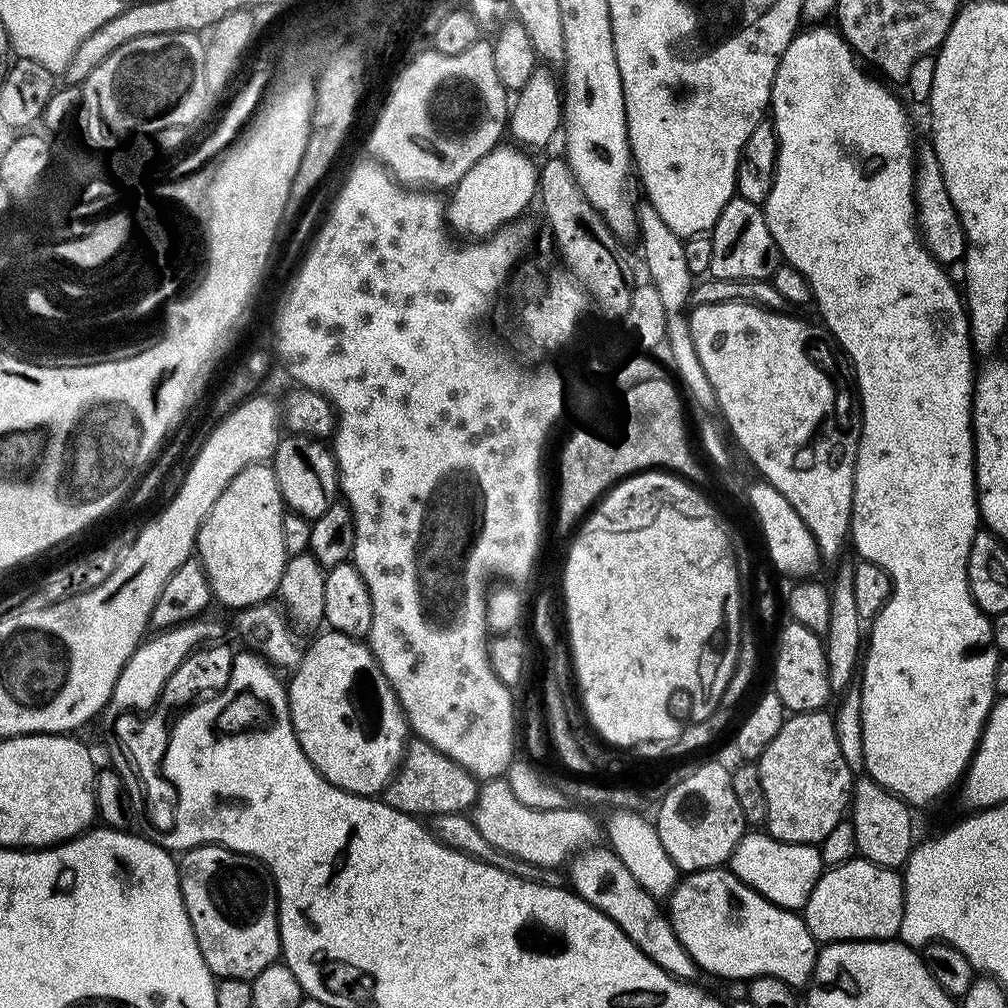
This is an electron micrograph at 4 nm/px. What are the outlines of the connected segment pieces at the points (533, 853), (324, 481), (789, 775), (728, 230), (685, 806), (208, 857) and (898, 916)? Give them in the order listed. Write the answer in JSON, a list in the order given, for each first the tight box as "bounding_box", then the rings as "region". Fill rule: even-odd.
[{"bounding_box":[470,778,601,868],"region":[[[493,778],[479,785],[470,817],[482,837],[498,850],[538,867],[560,868],[567,865],[575,853],[593,847],[599,841],[596,839],[601,839],[601,825],[596,825],[591,814],[591,811],[580,806],[532,809],[514,796],[506,779]]]},{"bounding_box":[270,434,338,521],"region":[[[288,434],[276,444],[270,467],[278,482],[280,497],[289,512],[297,512],[302,518],[314,521],[326,514],[328,505],[333,503],[338,488],[336,460],[332,449],[323,439],[308,434]]]},{"bounding_box":[758,711,854,844],"region":[[[827,711],[798,712],[789,715],[782,730],[774,734],[774,742],[766,746],[761,754],[758,767],[762,791],[766,796],[768,817],[766,831],[775,840],[787,844],[815,844],[830,834],[845,819],[852,799],[854,775],[848,760],[844,757],[844,748],[840,745],[840,736],[836,733],[836,724],[827,716]]]},{"bounding_box":[710,194,782,281],"region":[[[737,194],[732,201],[725,206],[718,222],[712,227],[712,241],[714,242],[714,255],[710,261],[710,273],[718,279],[738,279],[738,280],[766,280],[771,281],[772,275],[782,263],[780,248],[774,242],[774,234],[770,234],[770,226],[766,226],[764,209],[759,204],[744,200]]]},{"bounding_box":[654,758,746,873],"region":[[[711,758],[690,776],[683,778],[659,802],[654,825],[663,849],[681,873],[719,868],[732,859],[732,852],[746,835],[746,823],[737,795],[731,786],[729,766]]]},{"bounding_box":[178,844,281,982],"region":[[[203,844],[183,853],[178,867],[186,914],[213,977],[250,982],[281,959],[276,886],[260,861],[217,844]]]},{"bounding_box":[802,858,904,944],"region":[[[853,858],[844,864],[831,865],[820,873],[818,882],[802,909],[808,932],[824,944],[838,940],[890,940],[900,935],[904,913],[904,878],[897,869],[883,868],[863,858]]]}]

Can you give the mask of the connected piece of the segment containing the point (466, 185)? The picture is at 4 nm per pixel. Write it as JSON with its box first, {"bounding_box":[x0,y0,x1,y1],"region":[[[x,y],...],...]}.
{"bounding_box":[446,143,540,238],"region":[[[507,143],[490,150],[490,154],[479,160],[451,189],[452,204],[450,200],[446,220],[457,233],[465,232],[468,238],[490,236],[504,225],[523,217],[520,215],[527,210],[528,203],[537,199],[540,183],[537,161],[532,161],[523,147]]]}

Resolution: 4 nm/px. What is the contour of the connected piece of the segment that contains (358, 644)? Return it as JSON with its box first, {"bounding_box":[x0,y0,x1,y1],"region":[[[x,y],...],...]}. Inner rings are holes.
{"bounding_box":[287,630,410,796],"region":[[[324,630],[312,645],[303,649],[300,665],[287,681],[288,713],[292,729],[317,772],[321,772],[335,788],[352,792],[356,796],[371,796],[383,793],[410,743],[408,720],[390,686],[386,674],[378,666],[372,649],[364,640],[355,640],[341,632]]]}

